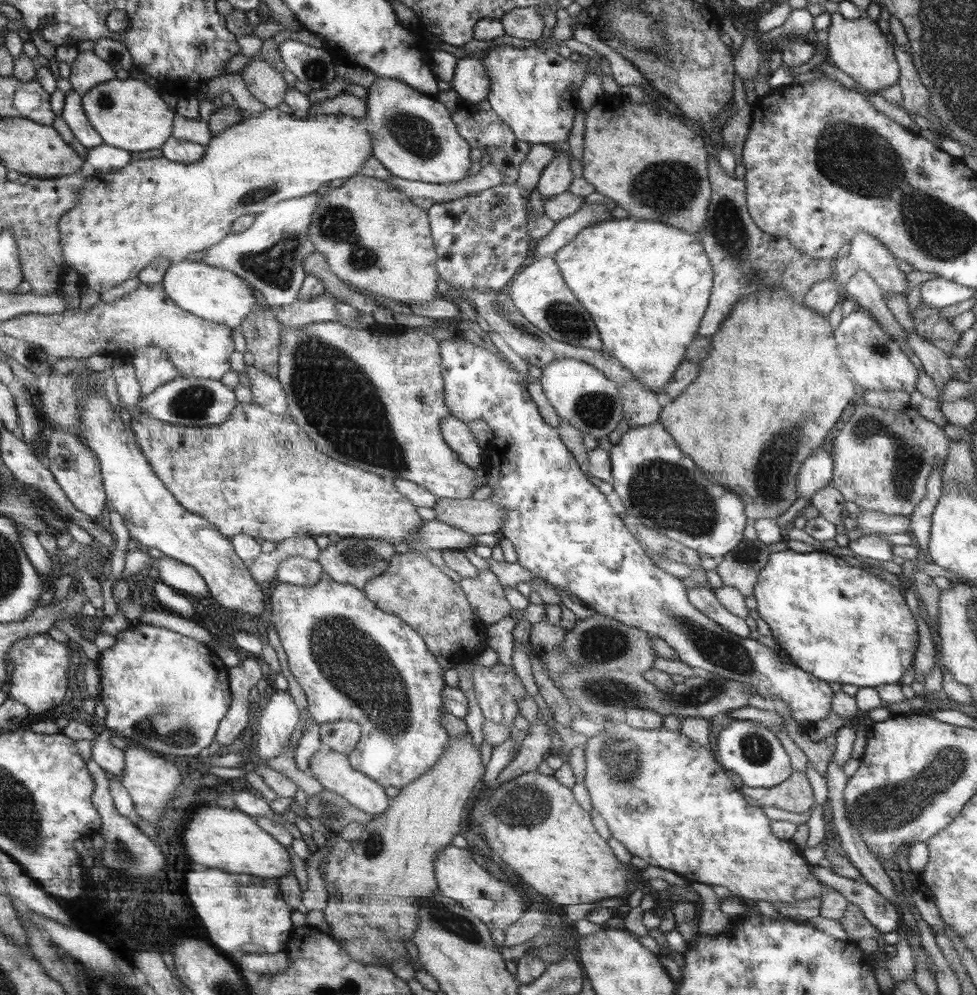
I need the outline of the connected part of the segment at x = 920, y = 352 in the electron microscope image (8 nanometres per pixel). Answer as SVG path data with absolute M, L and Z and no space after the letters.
M906 331L905 342L910 346L910 350L918 356L925 372L930 375L934 381L946 383L952 378L957 378L957 370L954 370L952 366L950 366L950 356L942 352L937 346L934 346L929 340L921 337L916 332L910 333Z

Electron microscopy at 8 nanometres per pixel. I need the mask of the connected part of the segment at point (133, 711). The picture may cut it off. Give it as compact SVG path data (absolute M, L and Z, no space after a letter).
M141 622L136 624L134 629L128 628L120 632L116 644L112 648L101 652L100 659L97 661L101 677L100 694L98 696L107 709L107 714L104 718L107 730L116 731L128 742L144 746L147 750L154 750L166 756L172 754L172 756L194 756L197 758L197 756L200 756L200 752L204 752L204 748L214 740L214 736L217 736L216 728L218 728L218 724L221 724L220 720L228 716L230 702L233 702L232 696L230 696L230 688L228 688L229 672L226 672L226 666L222 664L219 656L216 656L216 652L210 647L204 646L204 644L192 640L192 638L188 638L188 636L182 636L182 634L172 632L168 628L158 628L158 626Z

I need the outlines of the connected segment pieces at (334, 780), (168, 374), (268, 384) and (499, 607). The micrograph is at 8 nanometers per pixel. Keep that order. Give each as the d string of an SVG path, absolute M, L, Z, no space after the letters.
M322 747L319 752L314 753L312 756L309 768L308 774L318 779L325 790L343 796L352 806L356 806L356 808L360 808L364 812L376 816L376 814L382 814L382 810L386 810L388 804L390 804L390 797L386 795L385 788L380 786L378 782L374 782L372 778L368 778L366 774L354 770L352 765L349 764L346 755Z
M158 346L138 350L131 356L131 363L136 369L136 376L142 386L142 395L152 394L159 386L173 381L179 376L176 364Z
M254 365L248 366L246 373L251 381L252 400L273 414L289 415L288 397L277 378L258 370Z
M478 570L476 578L462 578L460 585L485 626L508 617L505 585L493 571Z

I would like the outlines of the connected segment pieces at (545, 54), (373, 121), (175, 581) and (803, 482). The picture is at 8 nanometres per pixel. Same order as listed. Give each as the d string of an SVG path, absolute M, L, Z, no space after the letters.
M497 44L482 59L492 88L486 100L512 128L518 140L550 145L564 142L572 130L576 112L580 110L579 90L586 72L577 62L560 55L556 48L517 47Z
M378 77L367 90L366 114L361 119L373 135L373 156L394 176L426 182L427 184L450 185L457 184L470 176L470 146L460 132L456 132L452 111L442 101L424 96L419 90L414 90L408 83L400 80Z
M166 556L155 560L154 566L158 568L158 580L184 595L190 594L196 598L210 598L209 586L206 585L201 573L193 566Z
M822 446L805 460L797 474L798 498L806 497L808 500L816 491L832 484L832 472L834 472L832 451Z

